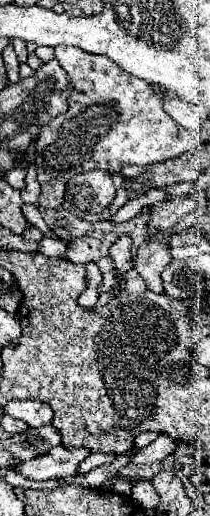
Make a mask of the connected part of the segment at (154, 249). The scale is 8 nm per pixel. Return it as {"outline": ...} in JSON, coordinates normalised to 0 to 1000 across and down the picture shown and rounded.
{"outline":[[[752,459],[657,483],[657,529],[686,545],[705,545],[710,562],[752,570],[781,566],[762,533],[800,506],[819,506],[800,475],[781,475]]]}

